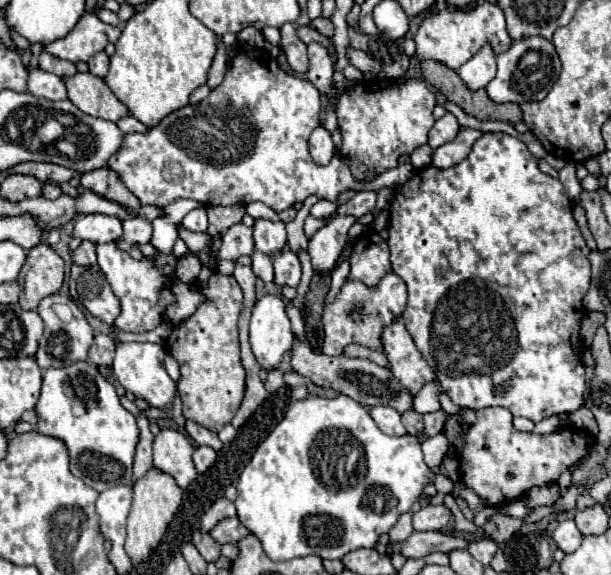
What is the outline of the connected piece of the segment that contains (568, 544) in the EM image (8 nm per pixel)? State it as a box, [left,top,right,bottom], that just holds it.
[551,519,581,553]

